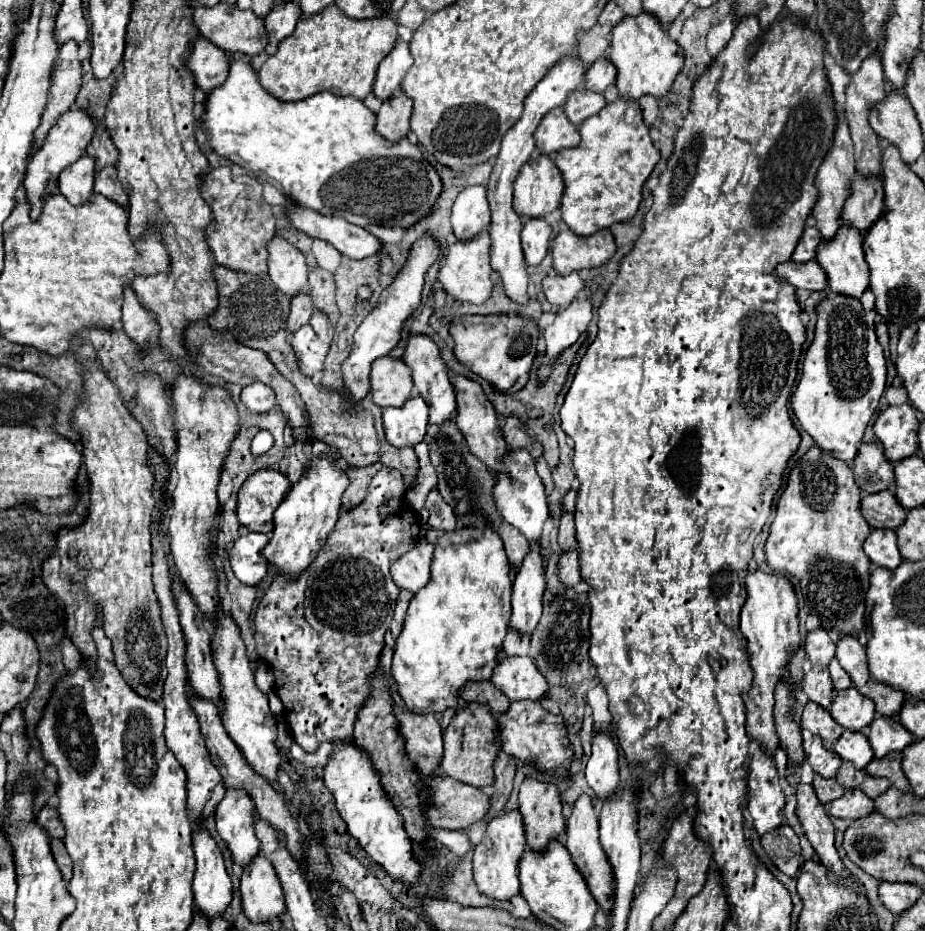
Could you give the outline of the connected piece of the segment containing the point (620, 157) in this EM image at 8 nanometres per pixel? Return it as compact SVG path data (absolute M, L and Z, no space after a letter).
M619 99L615 103L605 105L605 109L601 109L601 113L589 117L581 125L581 129L579 129L581 131L581 143L573 149L561 149L553 159L557 169L563 173L563 181L565 181L565 193L563 193L559 209L561 209L565 225L579 237L589 237L601 229L611 227L613 223L629 221L629 219L633 219L633 215L639 209L643 183L647 181L653 167L657 165L659 151L649 137L649 127L645 125L645 121L641 117L639 107L637 107L637 121L639 123L629 125L633 124L635 115L635 108L627 101Z

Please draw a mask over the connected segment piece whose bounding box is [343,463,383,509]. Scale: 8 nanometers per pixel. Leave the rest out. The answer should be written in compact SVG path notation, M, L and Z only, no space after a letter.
M375 463L375 465L369 465L369 467L361 467L361 469L351 469L347 467L347 477L349 477L349 487L345 489L343 493L343 507L345 509L353 509L357 507L363 499L365 499L365 493L369 489L369 481L373 479L373 475L381 469L383 465L381 463Z

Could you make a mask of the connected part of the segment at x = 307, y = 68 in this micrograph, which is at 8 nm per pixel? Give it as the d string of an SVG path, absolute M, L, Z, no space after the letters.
M337 5L301 19L291 37L279 43L279 51L259 69L259 83L277 99L301 101L321 91L365 99L373 87L379 63L397 43L397 21L353 21L339 13Z

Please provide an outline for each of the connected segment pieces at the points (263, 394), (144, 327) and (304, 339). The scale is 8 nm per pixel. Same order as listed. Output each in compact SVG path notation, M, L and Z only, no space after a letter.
M253 383L253 385L243 387L241 401L253 413L265 413L277 405L273 389L269 389L269 385L263 385L263 383Z
M129 287L125 289L125 303L123 303L123 331L137 345L143 345L157 335L157 321L151 317L147 309L141 307L133 289Z
M303 325L291 337L291 345L295 349L301 373L305 373L307 377L315 377L323 371L323 361L329 345L321 345L321 341L317 341L317 333L313 333L311 325Z

